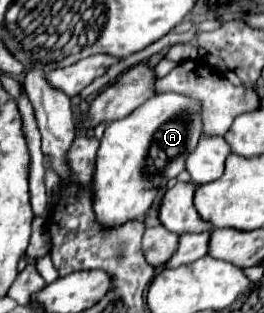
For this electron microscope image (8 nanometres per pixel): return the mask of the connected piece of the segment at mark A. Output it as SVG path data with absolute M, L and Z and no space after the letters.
M161 93L137 107L125 119L107 125L95 163L93 195L95 215L105 227L123 225L129 219L143 219L159 189L185 169L189 151L197 147L201 131L201 103L177 93Z

